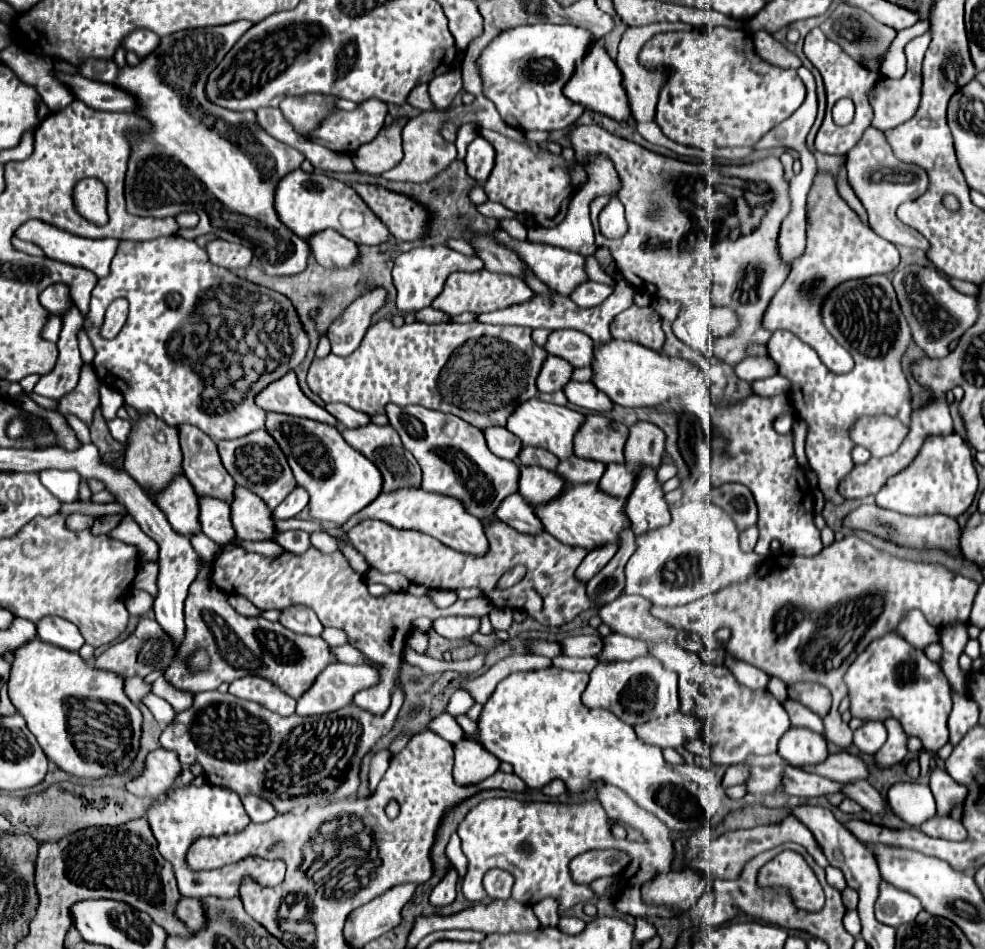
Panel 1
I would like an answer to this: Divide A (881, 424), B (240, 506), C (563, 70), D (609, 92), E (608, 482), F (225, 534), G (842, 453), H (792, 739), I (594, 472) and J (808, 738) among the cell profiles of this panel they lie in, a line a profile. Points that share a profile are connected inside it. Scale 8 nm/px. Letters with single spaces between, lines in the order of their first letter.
A
B
C
D
E
F
G
H J
I

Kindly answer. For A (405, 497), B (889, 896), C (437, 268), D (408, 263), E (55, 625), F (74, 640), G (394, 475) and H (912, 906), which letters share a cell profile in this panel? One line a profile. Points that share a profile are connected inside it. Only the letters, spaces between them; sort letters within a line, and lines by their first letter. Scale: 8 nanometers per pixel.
A
B H
C D
E F
G

